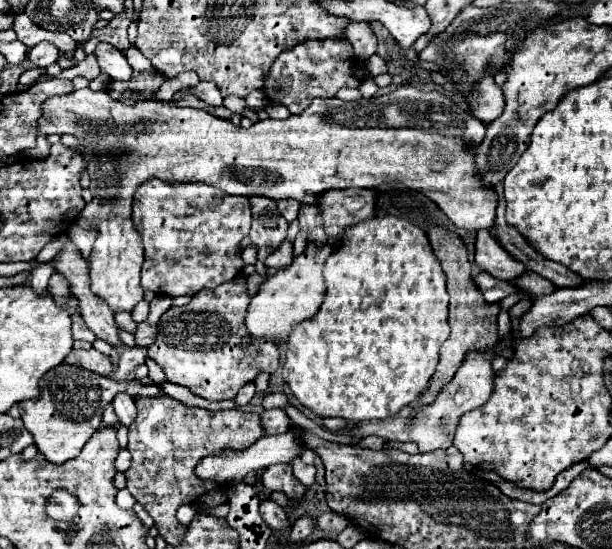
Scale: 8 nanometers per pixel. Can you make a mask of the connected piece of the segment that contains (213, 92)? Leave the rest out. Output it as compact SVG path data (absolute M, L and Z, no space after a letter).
M202 81L198 87L188 89L188 91L178 91L178 93L176 93L176 101L178 101L182 95L186 95L186 93L198 95L204 103L208 103L208 105L212 105L212 107L220 107L220 105L222 105L222 95L220 95L218 87L216 87L214 83L210 83L210 81Z

